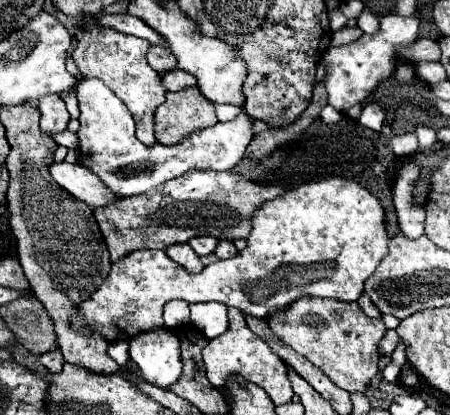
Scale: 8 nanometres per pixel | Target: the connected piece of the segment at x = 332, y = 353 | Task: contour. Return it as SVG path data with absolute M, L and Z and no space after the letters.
M305 296L285 310L269 314L269 328L295 352L313 362L327 378L347 392L365 392L369 380L379 372L377 344L385 334L379 318L369 318L357 302Z

